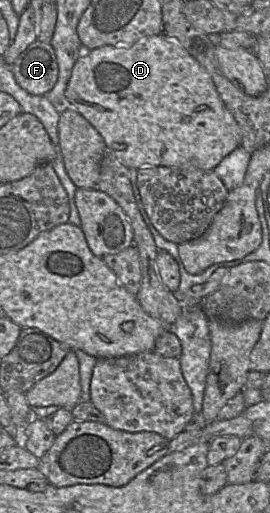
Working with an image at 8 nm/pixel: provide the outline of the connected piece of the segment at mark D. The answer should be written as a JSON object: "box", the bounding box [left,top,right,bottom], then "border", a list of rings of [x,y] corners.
{"box":[65,34,241,170],"border":[[[164,34],[143,37],[128,45],[101,46],[92,50],[85,50],[73,67],[65,90],[65,106],[71,107],[81,114],[101,135],[107,151],[112,153],[128,169],[138,170],[146,166],[177,167],[190,165],[202,170],[213,170],[225,156],[240,147],[241,144],[238,124],[221,100],[211,76],[186,49]]]}

